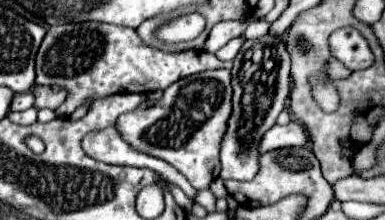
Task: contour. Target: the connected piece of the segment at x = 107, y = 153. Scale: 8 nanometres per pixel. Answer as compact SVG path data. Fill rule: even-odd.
M107 127L105 131L95 131L89 133L85 137L85 153L89 153L93 159L103 161L103 163L111 163L111 165L131 165L131 167L147 167L153 169L155 173L159 173L165 181L181 187L185 191L187 197L195 197L195 189L191 187L191 183L177 171L173 169L169 163L165 163L163 159L151 157L143 151L133 149L117 131L117 127Z

